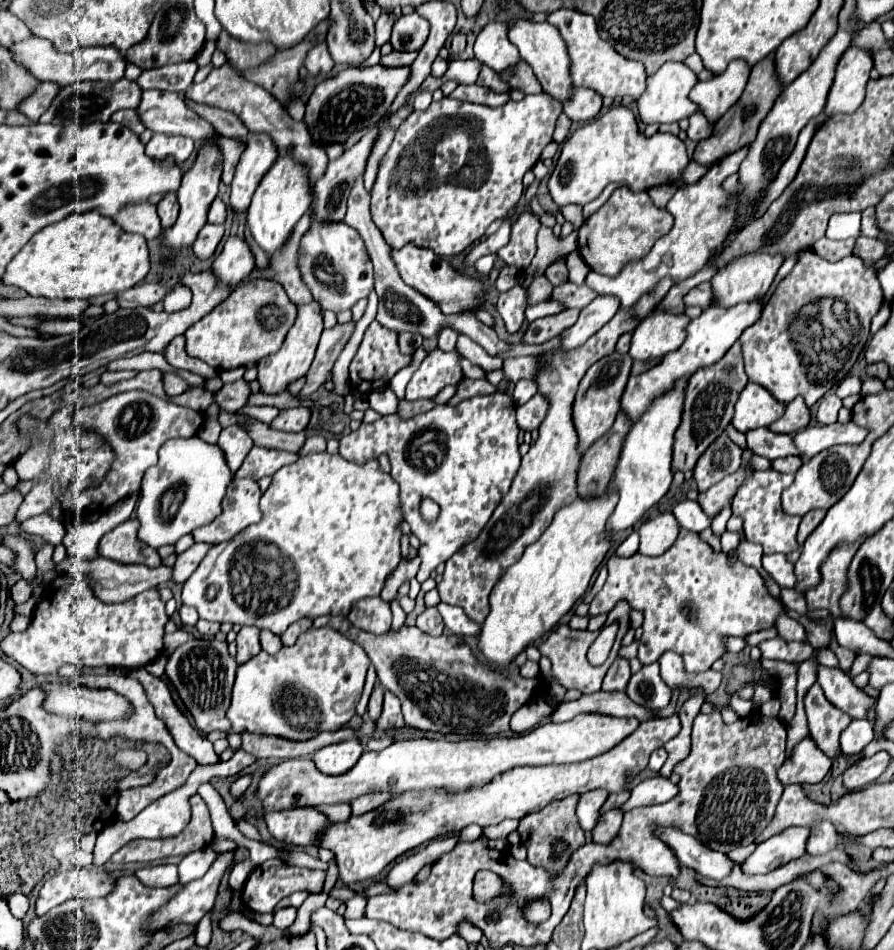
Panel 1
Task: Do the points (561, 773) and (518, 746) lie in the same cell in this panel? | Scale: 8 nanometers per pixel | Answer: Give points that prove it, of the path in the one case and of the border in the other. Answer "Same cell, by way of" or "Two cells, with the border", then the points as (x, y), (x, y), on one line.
Two cells, with the border (481, 786), (490, 782), (496, 775), (504, 774), (507, 770), (523, 766), (583, 762), (583, 760), (590, 760), (611, 750)

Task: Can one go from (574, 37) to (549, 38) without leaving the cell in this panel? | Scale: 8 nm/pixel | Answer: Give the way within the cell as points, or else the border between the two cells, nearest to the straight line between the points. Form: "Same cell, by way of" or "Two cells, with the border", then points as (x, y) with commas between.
Two cells, with the border (547, 21), (555, 26), (567, 45), (569, 58), (571, 59), (571, 76), (576, 87)

